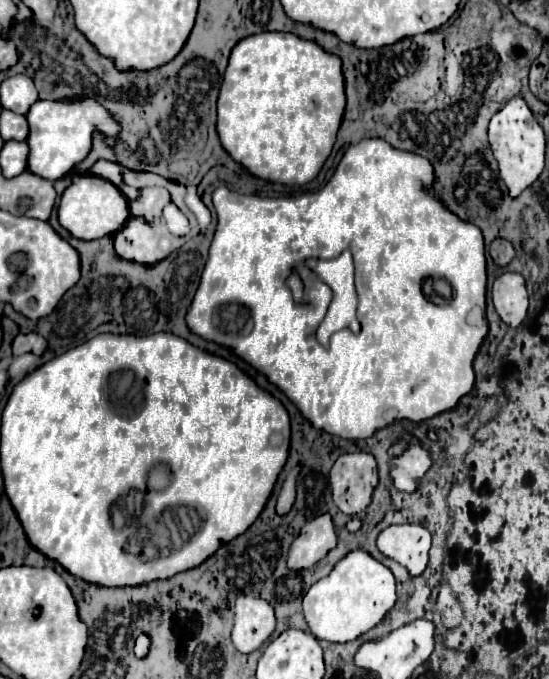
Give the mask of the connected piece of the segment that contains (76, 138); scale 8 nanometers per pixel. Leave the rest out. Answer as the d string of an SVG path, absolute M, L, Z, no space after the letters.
M37 100L27 112L27 122L29 122L27 168L37 176L47 178L49 182L67 176L73 170L73 166L89 154L93 128L105 132L107 144L111 146L115 144L115 138L119 134L119 124L95 100L77 100L77 102Z

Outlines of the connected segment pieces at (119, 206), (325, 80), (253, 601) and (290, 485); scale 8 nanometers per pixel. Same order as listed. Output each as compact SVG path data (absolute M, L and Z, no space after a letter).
M87 174L73 178L71 186L61 196L57 216L59 216L59 224L65 230L69 230L71 236L89 242L119 232L129 218L129 206L127 206L127 198L109 180Z
M261 32L261 34L253 34L243 38L231 52L229 58L229 66L225 70L223 76L223 84L219 90L219 100L217 100L217 134L219 140L225 148L225 152L239 162L241 166L245 166L253 176L261 178L261 180L269 180L269 182L279 182L285 186L301 186L311 182L321 166L325 164L325 160L331 154L331 148L335 144L335 136L343 118L343 110L345 110L345 90L343 90L343 74L341 74L341 60L335 54L327 54L325 50L321 50L315 42L309 40L301 40L295 34L285 34L285 32Z
M239 596L235 602L235 624L231 640L243 654L257 650L275 630L273 606L263 598Z
M289 474L287 482L283 482L283 488L281 488L279 498L277 498L277 506L275 506L277 514L285 516L291 510L293 502L295 502L295 474Z

